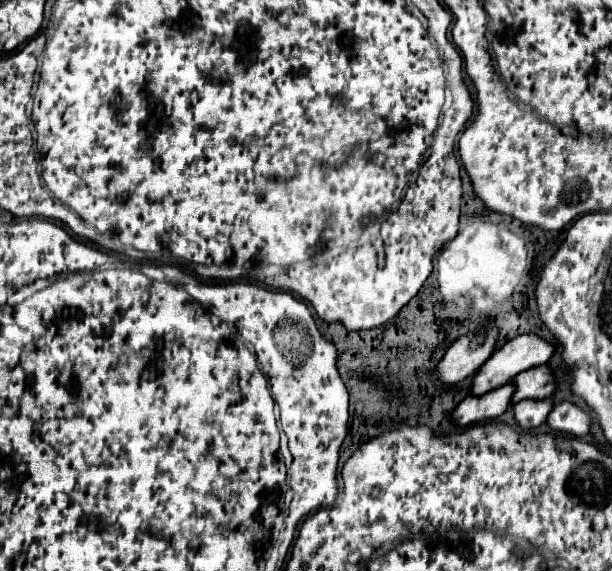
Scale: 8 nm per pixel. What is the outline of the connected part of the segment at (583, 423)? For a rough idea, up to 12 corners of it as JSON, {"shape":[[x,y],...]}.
{"shape":[[561,403],[547,425],[571,437],[589,433],[591,419],[583,409]]}

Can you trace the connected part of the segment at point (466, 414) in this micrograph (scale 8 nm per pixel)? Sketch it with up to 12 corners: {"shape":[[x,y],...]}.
{"shape":[[507,383],[481,397],[469,395],[451,421],[469,427],[499,417],[511,405]]}

